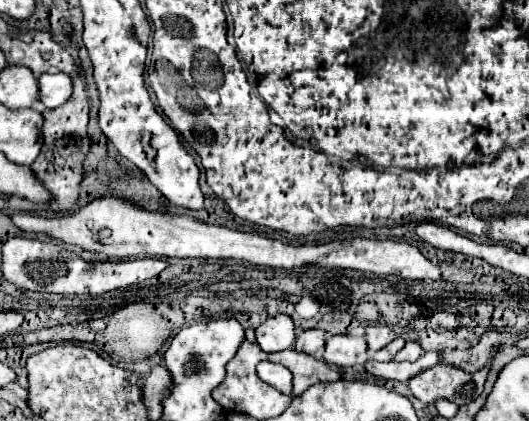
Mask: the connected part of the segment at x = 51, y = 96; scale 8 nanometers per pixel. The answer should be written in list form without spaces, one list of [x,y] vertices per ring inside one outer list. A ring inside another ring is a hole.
[[[46,72],[38,78],[40,82],[40,102],[46,108],[58,108],[66,104],[72,96],[72,80],[64,72]]]

